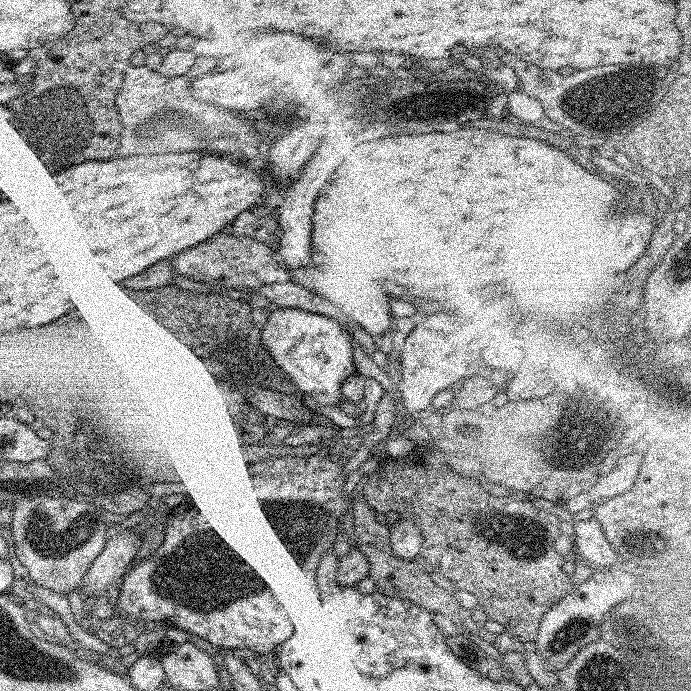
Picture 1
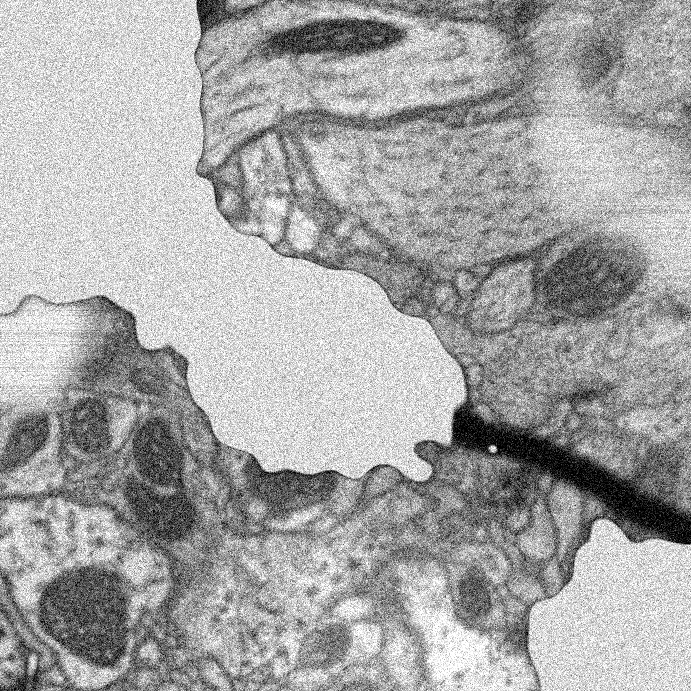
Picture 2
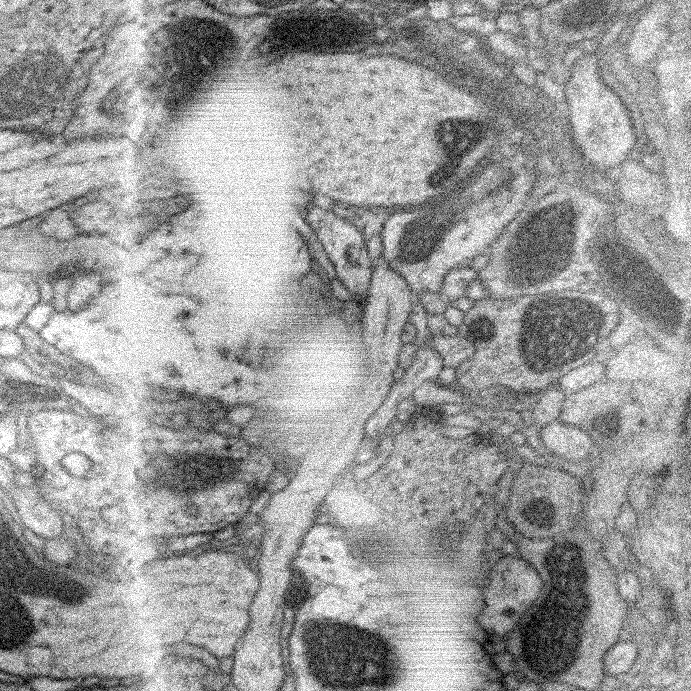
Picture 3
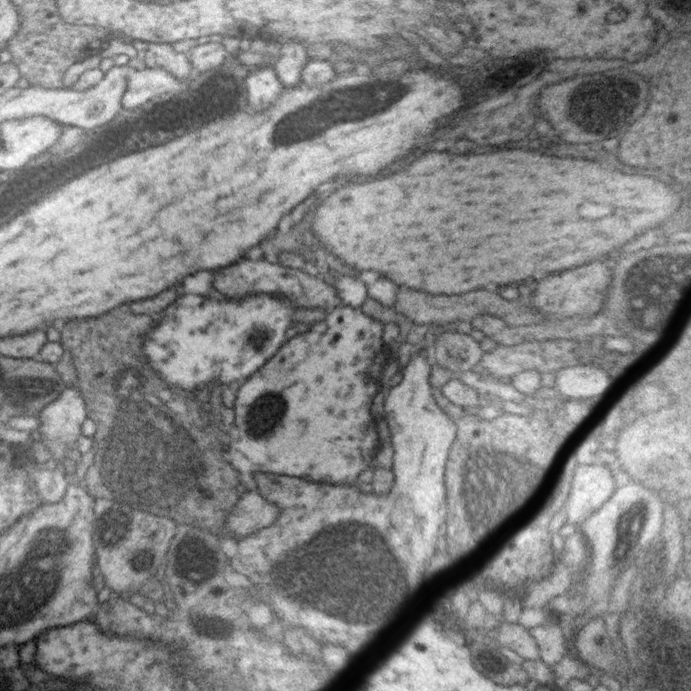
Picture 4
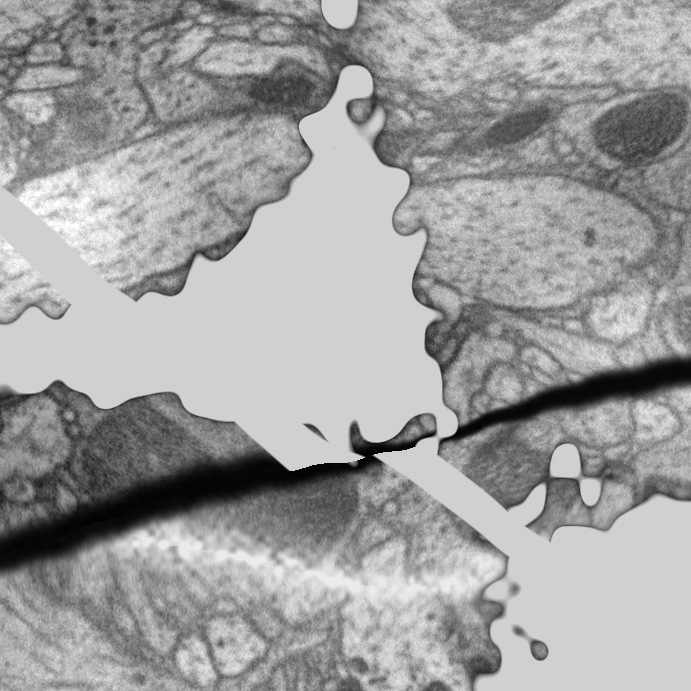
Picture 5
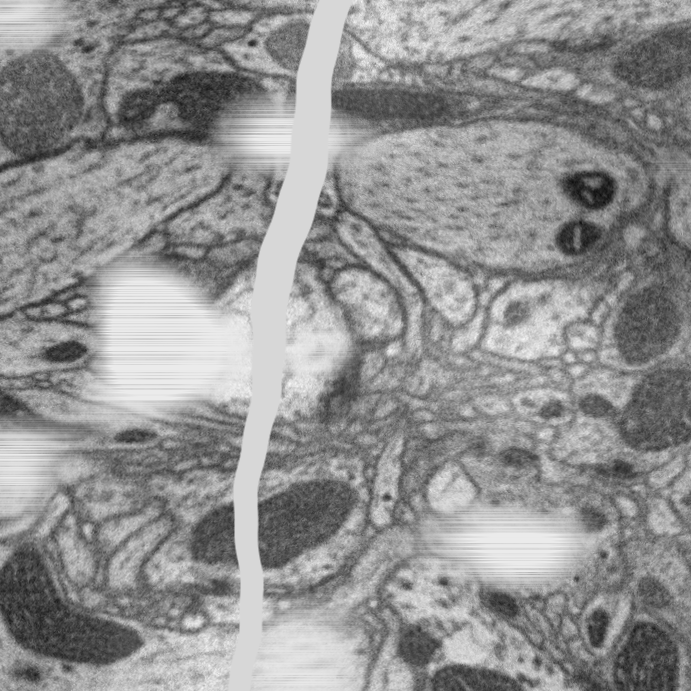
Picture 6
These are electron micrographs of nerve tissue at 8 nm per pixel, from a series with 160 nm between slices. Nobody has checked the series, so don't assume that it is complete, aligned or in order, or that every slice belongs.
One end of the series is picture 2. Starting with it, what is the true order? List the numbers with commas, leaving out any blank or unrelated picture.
2, 4, 5, 1, 6, 3

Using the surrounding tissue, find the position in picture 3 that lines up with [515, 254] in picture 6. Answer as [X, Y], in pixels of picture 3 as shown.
[392, 191]

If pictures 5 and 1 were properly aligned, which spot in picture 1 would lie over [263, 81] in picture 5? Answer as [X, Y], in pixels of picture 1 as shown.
[237, 104]

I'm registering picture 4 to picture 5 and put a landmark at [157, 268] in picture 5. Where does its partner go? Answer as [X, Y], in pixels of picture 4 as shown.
[134, 302]

